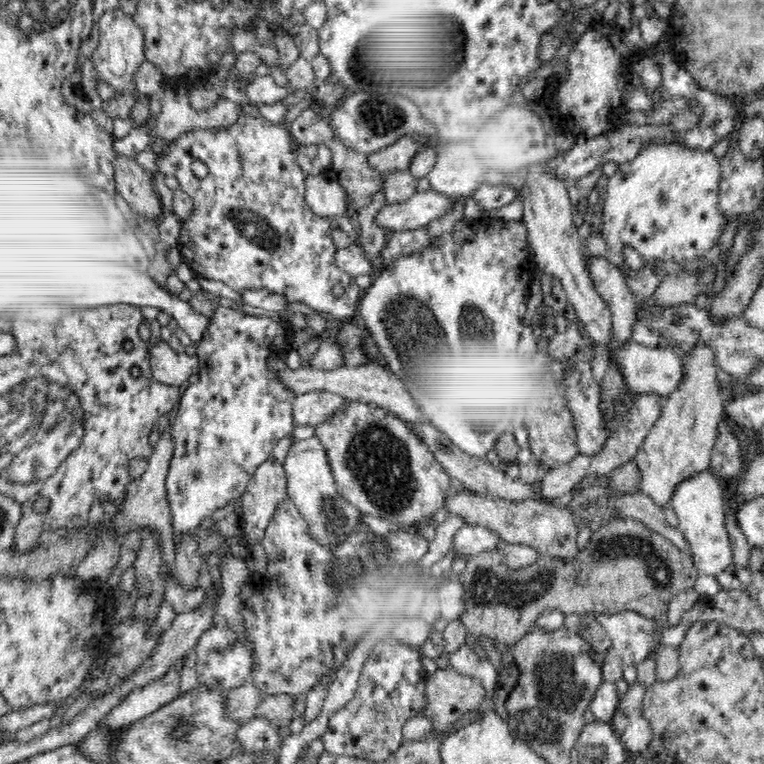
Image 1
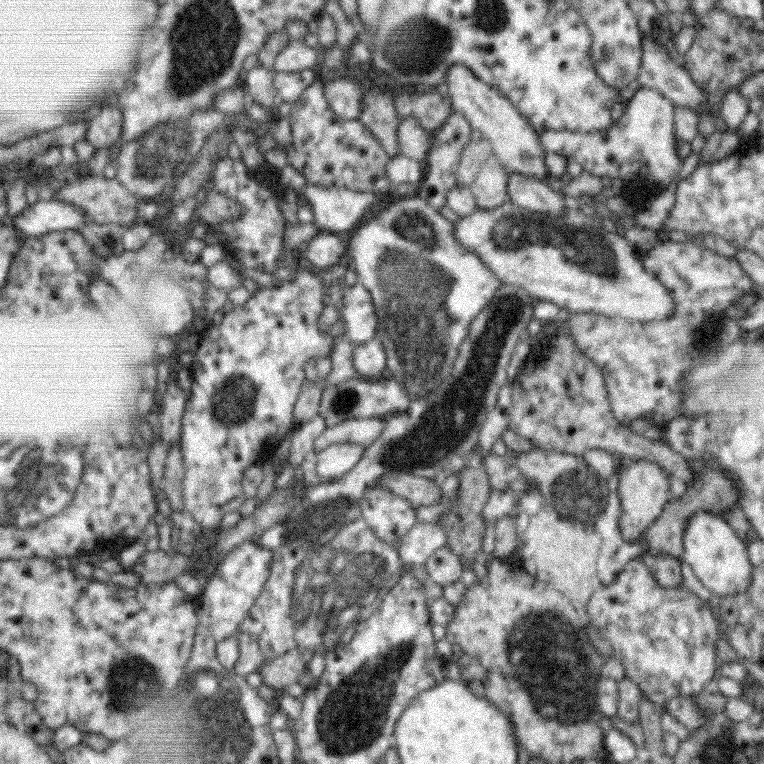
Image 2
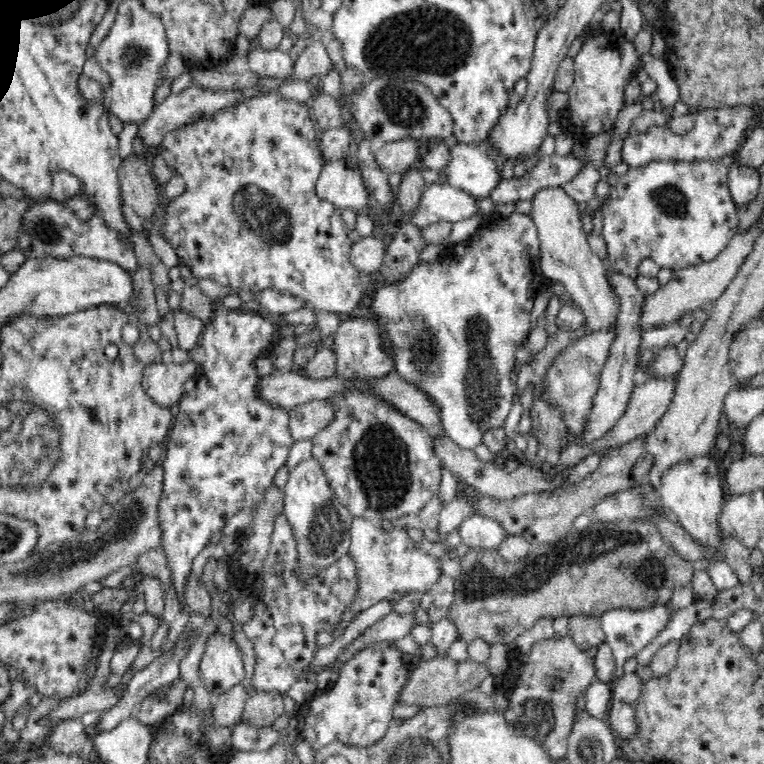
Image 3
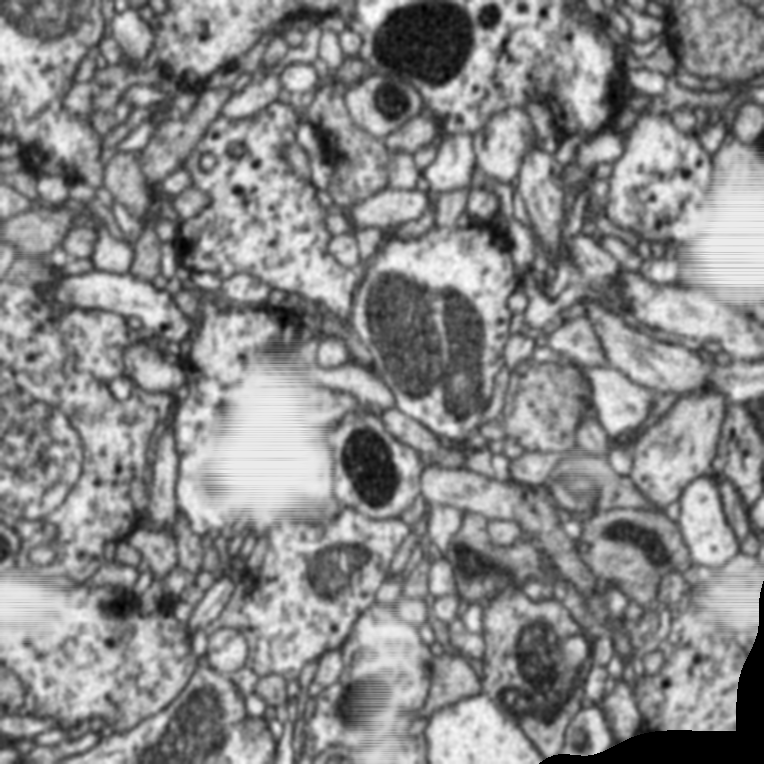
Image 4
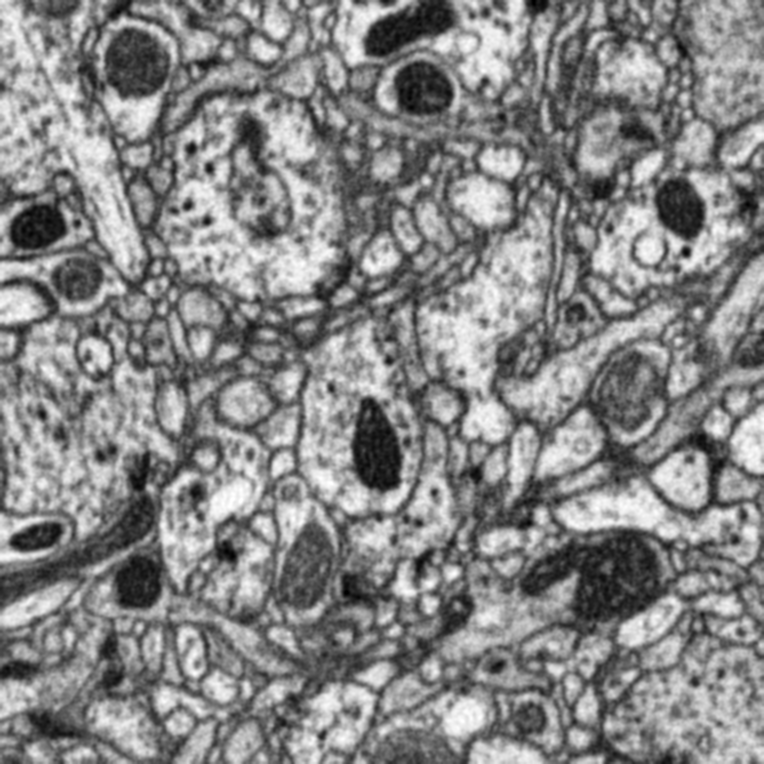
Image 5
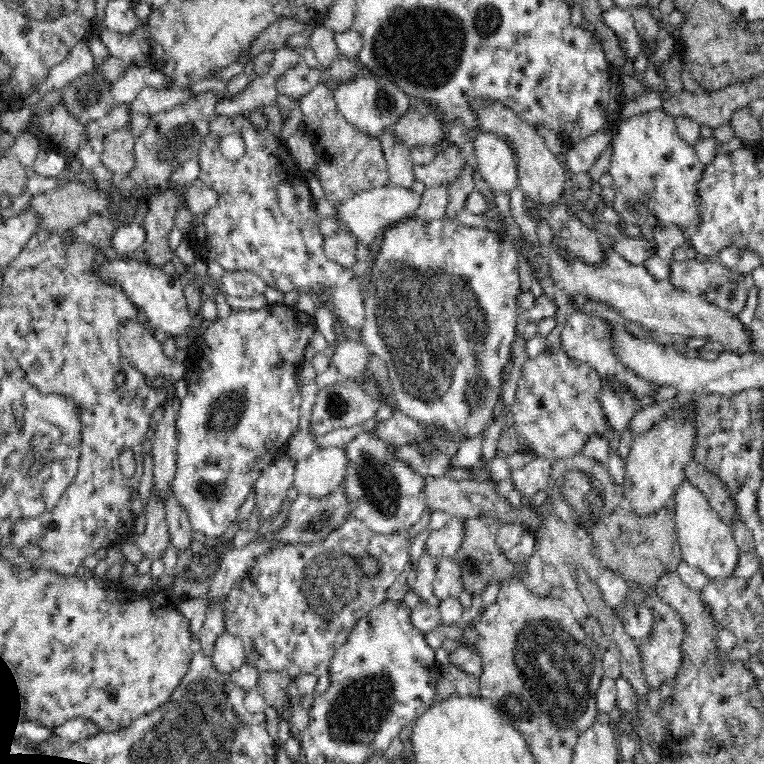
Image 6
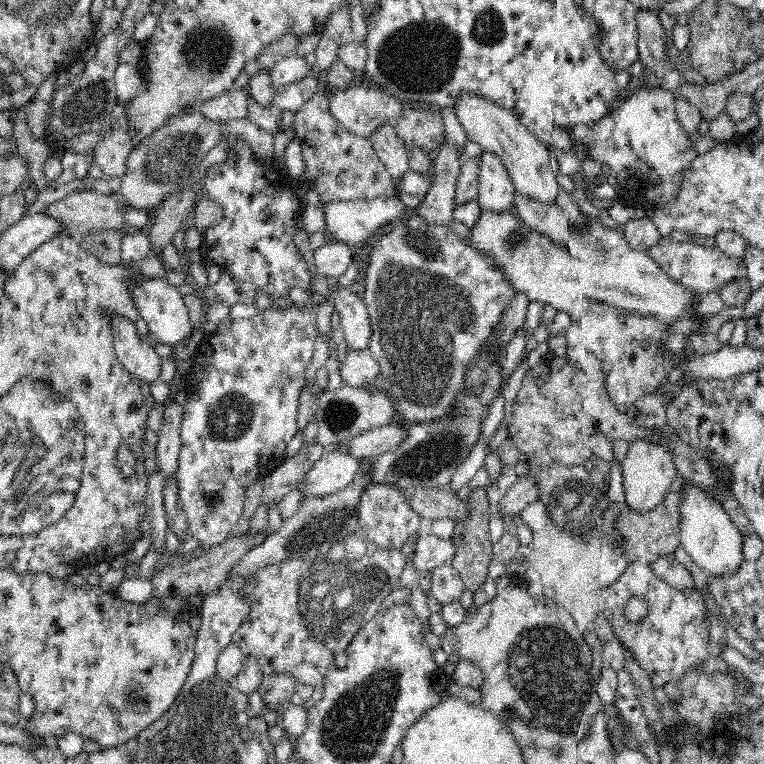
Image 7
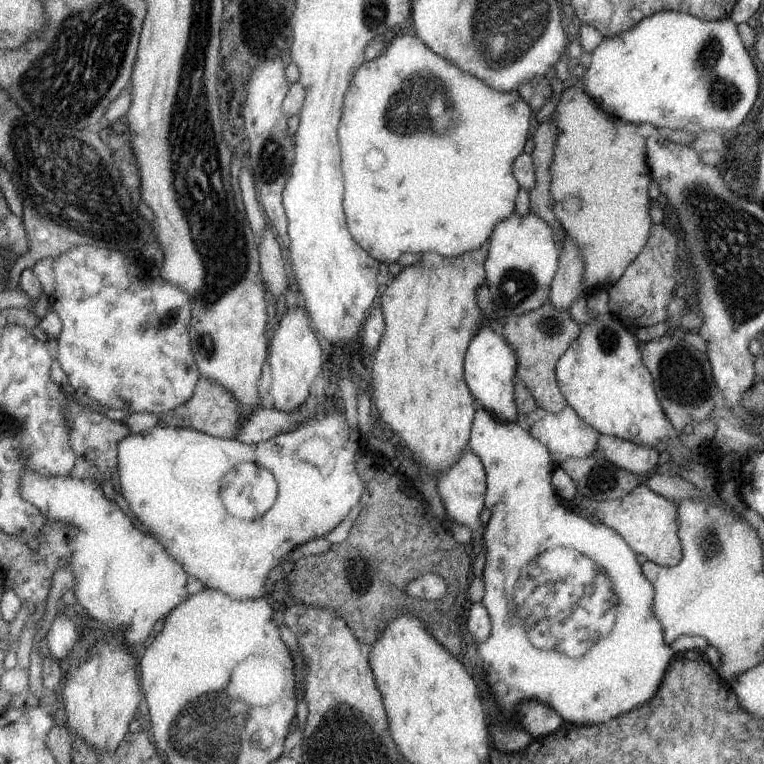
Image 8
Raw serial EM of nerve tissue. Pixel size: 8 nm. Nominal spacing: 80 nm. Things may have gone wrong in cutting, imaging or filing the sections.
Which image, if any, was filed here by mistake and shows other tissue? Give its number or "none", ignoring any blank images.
8

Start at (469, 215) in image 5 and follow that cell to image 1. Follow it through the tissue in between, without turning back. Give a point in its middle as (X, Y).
(418, 211)

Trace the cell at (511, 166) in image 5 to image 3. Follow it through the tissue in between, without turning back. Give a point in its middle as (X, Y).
(471, 170)

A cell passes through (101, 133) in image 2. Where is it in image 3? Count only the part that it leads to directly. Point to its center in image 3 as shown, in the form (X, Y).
(138, 189)

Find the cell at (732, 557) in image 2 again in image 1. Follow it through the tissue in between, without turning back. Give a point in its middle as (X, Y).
(699, 502)

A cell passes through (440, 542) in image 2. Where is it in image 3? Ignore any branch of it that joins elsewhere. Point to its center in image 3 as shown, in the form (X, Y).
(477, 532)

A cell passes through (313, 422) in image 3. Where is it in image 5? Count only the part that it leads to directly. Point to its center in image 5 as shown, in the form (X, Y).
(282, 429)

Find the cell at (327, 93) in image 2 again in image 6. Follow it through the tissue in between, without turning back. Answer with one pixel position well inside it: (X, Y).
(370, 105)

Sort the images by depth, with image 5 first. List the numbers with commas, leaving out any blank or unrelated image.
5, 3, 1, 4, 6, 7, 2

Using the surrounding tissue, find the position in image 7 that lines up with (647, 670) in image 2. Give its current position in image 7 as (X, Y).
(647, 659)

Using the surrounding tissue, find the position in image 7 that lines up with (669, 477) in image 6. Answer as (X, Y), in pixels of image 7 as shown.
(669, 466)

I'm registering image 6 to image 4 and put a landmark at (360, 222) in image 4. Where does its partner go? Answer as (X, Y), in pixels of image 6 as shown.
(364, 223)

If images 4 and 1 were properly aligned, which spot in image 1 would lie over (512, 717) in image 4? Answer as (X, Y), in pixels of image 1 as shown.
(518, 734)

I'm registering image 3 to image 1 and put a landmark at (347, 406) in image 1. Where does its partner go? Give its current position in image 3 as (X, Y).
(350, 413)

